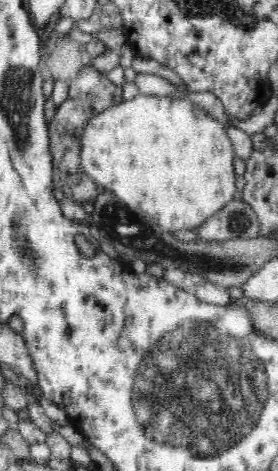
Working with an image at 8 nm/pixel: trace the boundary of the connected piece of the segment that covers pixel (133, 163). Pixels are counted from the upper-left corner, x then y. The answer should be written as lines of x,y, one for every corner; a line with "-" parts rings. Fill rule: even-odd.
139,93
133,99
120,100
97,113
84,125
80,134
80,166
102,188
147,214
166,231
196,232
209,218
233,200
235,170
233,145
225,126
205,113
194,101
165,95

